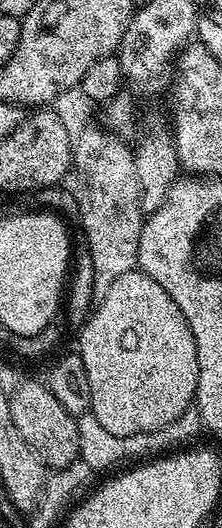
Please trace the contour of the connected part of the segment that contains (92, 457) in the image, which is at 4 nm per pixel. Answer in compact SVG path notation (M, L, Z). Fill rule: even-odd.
M195 406L187 408L181 416L174 418L174 422L170 422L170 426L166 426L157 432L147 432L146 434L130 434L129 436L110 434L110 430L106 430L102 426L102 422L98 422L98 418L94 418L91 414L85 414L79 417L76 421L76 425L78 426L80 460L90 466L93 473L96 474L106 471L107 468L114 467L115 464L122 463L123 460L130 459L131 456L156 458L161 454L171 453L181 446L191 445L193 441L195 441L192 439L194 439L199 432L202 432L204 428L200 412Z

